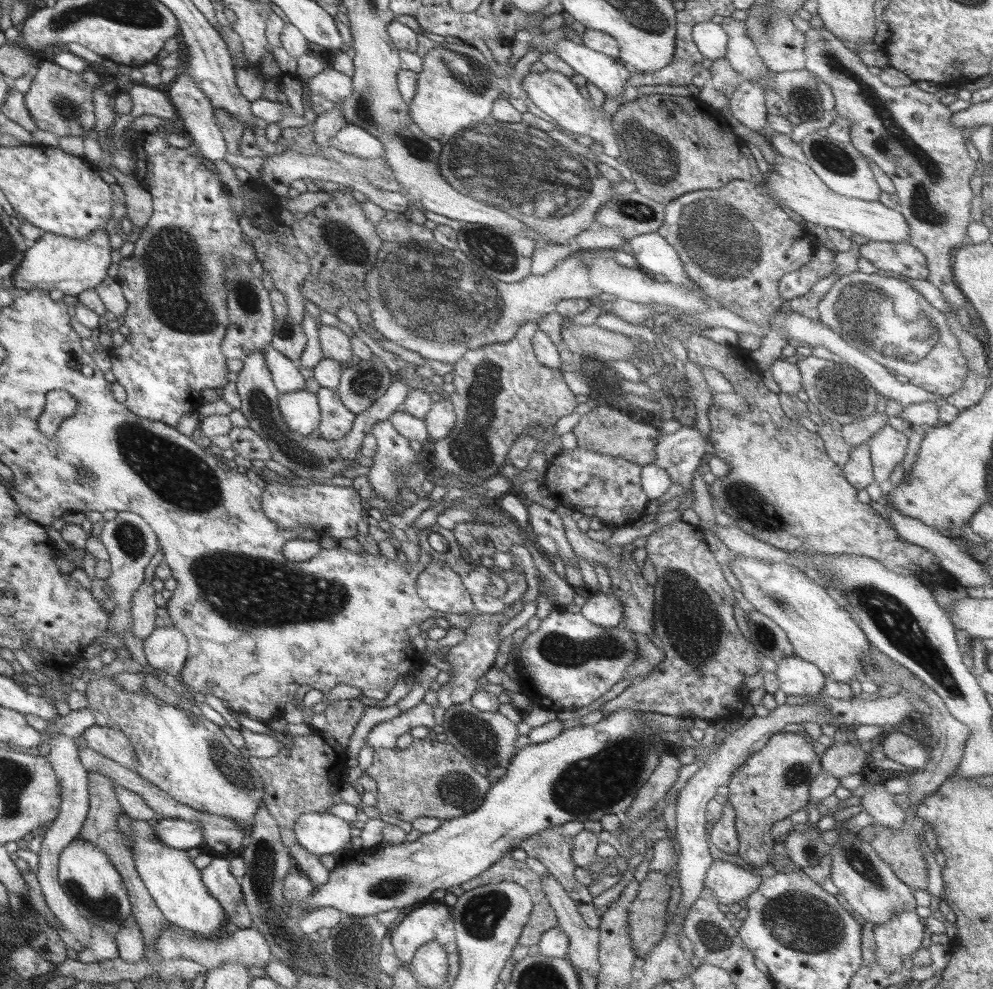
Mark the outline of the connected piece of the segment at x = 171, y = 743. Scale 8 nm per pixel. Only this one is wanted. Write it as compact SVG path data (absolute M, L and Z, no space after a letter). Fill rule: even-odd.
M93 656L81 670L91 676L83 690L87 710L93 714L93 726L113 728L129 738L135 756L133 772L183 806L231 818L245 824L247 830L253 828L253 816L263 804L263 780L249 766L247 756L231 746L225 732L203 716L189 718L189 712L157 700L147 688L123 692L115 686L113 676L99 676L103 666L101 658Z

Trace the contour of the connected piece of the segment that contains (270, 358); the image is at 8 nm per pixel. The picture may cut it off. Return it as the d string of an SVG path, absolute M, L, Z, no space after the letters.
M265 346L265 366L271 372L273 386L279 394L293 394L305 388L305 380L299 376L297 362L287 360L271 346Z

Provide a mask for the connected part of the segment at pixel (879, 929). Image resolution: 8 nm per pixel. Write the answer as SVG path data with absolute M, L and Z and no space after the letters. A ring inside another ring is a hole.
M901 910L893 914L887 922L875 924L875 958L885 970L901 968L901 958L911 956L921 948L923 928L915 912Z

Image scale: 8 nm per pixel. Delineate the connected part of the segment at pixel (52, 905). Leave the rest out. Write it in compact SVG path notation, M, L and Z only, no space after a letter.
M51 738L49 740L49 754L45 756L47 762L51 764L51 768L55 768L55 776L61 784L61 804L59 804L59 812L53 820L53 824L43 832L43 842L41 842L41 850L37 852L39 856L39 864L37 864L37 882L45 900L45 906L49 908L49 912L59 920L59 924L69 930L77 942L81 942L81 946L87 946L87 940L91 936L91 924L87 918L83 918L77 910L77 906L69 900L69 896L63 892L63 888L57 882L57 864L59 864L59 854L61 850L75 838L79 838L79 830L87 818L87 808L89 808L89 790L87 790L87 770L81 764L79 758L79 750L75 746L73 738Z

